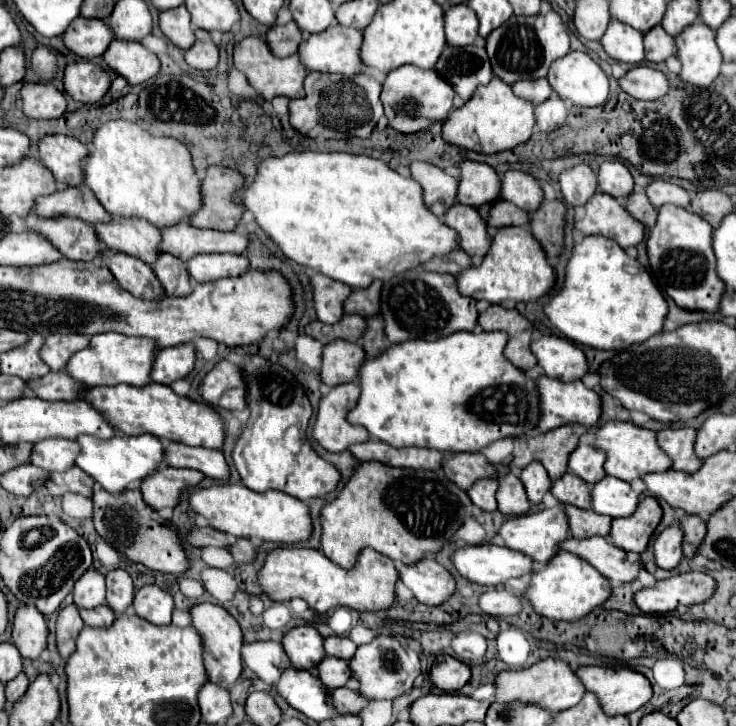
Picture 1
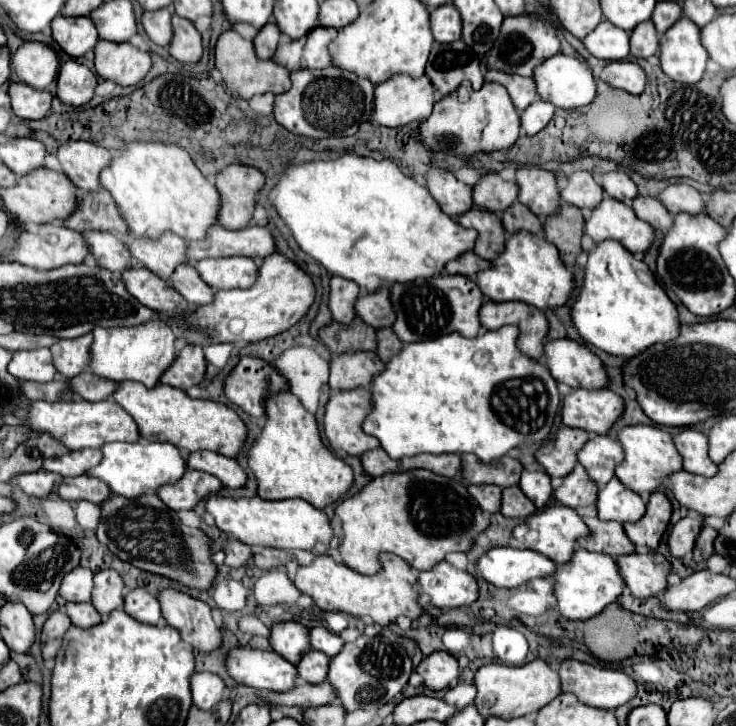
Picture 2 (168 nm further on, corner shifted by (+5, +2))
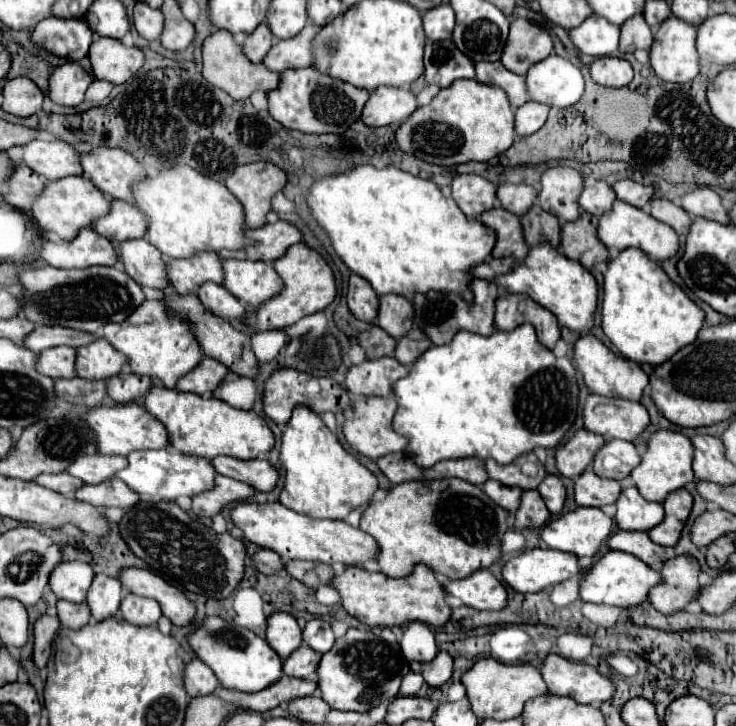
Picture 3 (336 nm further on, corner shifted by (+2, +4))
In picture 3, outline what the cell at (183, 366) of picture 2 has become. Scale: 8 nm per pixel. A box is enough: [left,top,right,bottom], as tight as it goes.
[176,357,228,395]

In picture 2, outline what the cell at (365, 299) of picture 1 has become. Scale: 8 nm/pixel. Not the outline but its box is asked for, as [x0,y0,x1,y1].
[357,287,395,329]

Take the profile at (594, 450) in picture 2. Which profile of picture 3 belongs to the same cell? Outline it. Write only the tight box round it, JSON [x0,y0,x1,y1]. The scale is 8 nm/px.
[592,439,640,481]

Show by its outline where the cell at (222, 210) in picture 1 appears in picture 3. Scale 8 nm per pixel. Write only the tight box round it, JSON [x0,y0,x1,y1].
[226,163,286,229]

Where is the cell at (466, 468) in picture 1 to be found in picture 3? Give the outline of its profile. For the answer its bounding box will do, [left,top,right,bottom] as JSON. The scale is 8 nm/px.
[486,453,546,491]

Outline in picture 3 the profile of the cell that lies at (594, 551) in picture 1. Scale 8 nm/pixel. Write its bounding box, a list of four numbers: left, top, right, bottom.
[648,555,700,613]

